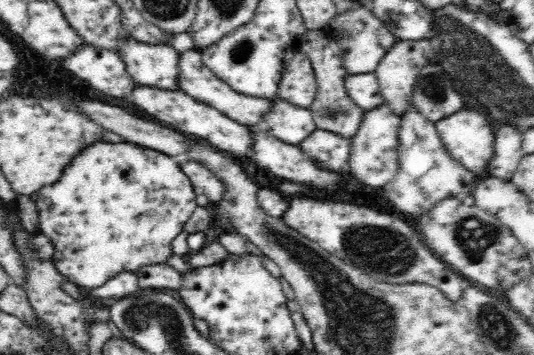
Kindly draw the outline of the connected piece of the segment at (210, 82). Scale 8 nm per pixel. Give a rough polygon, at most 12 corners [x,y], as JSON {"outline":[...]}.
{"outline":[[181,53],[181,87],[194,100],[249,127],[277,97],[237,91]]}

